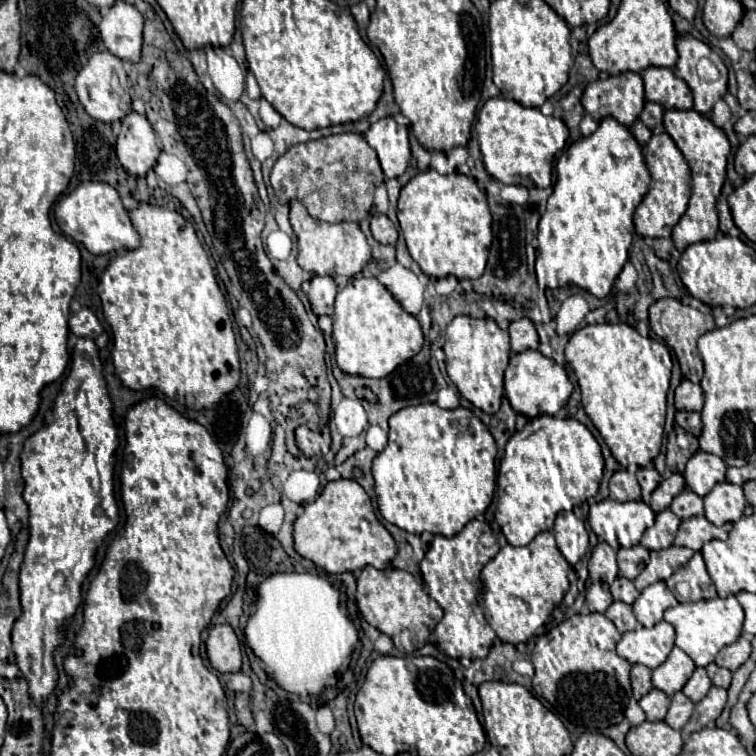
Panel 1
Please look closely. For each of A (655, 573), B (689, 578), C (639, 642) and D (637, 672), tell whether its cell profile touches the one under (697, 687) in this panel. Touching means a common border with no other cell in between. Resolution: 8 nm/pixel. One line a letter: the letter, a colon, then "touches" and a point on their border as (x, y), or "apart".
A: apart
B: apart
C: apart
D: apart

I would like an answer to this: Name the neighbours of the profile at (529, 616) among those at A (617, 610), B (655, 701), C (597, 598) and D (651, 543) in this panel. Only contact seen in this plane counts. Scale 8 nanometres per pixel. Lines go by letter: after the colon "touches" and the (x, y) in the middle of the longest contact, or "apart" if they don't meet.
A: apart
B: apart
C: apart
D: apart

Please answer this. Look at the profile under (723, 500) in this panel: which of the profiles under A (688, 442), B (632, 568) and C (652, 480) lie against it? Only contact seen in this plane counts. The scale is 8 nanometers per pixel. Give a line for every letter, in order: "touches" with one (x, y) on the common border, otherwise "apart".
A: apart
B: apart
C: apart

